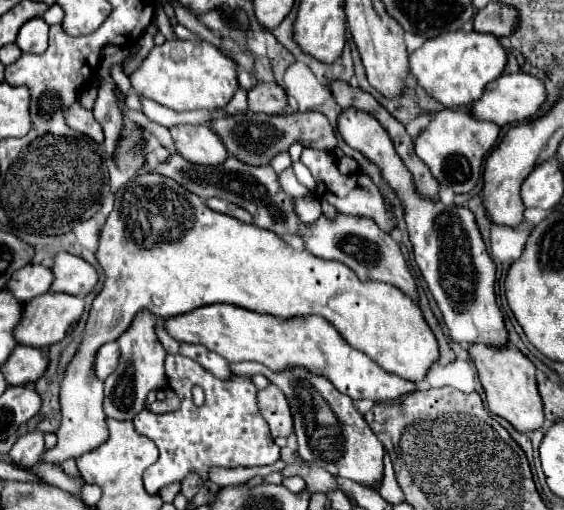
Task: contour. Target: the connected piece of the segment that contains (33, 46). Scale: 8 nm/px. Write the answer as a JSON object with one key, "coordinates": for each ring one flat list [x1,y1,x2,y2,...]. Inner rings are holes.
{"coordinates":[[40,17,26,21,18,33,16,45,24,53,44,53,48,45,48,23]]}

